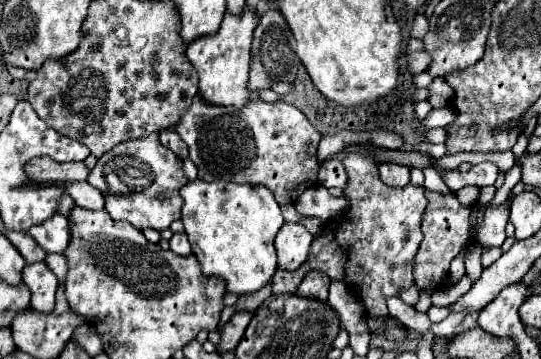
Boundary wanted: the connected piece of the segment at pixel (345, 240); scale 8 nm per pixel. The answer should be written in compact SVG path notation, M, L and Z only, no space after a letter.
M345 154L343 166L349 174L345 196L349 210L329 224L321 236L315 236L311 244L309 260L295 272L279 268L273 278L273 294L295 294L301 278L311 270L329 274L331 280L353 286L361 302L371 316L387 316L385 300L399 296L403 290L415 284L413 280L413 258L421 244L421 216L427 206L425 188L407 184L405 188L389 188L381 182L377 164L357 154Z

